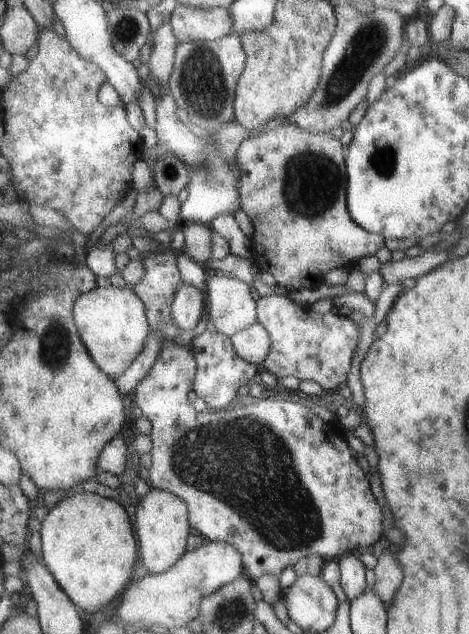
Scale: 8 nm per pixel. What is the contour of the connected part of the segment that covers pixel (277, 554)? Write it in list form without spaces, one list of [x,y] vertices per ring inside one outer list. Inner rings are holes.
[[[164,249],[143,255],[145,277],[131,290],[142,300],[150,331],[162,335],[160,356],[133,395],[136,404],[152,424],[151,467],[145,475],[153,489],[179,496],[189,509],[191,527],[212,542],[229,542],[243,556],[244,575],[251,582],[264,575],[279,577],[286,568],[296,569],[299,560],[321,556],[326,562],[345,554],[372,547],[383,534],[383,508],[375,500],[367,474],[357,464],[349,444],[334,432],[334,424],[323,422],[313,410],[291,400],[260,398],[248,406],[197,412],[189,400],[198,368],[193,348],[179,344],[180,329],[172,310],[184,279],[178,266],[178,252]]]

